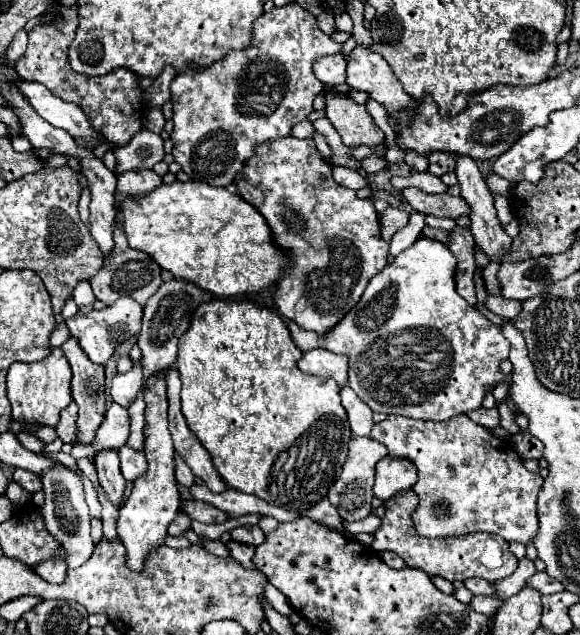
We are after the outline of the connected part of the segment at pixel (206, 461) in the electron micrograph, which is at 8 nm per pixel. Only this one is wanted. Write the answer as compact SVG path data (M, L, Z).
M170 368L166 372L166 384L168 384L168 420L170 420L170 434L174 440L174 448L176 452L182 456L182 460L188 464L188 468L192 470L192 474L196 478L202 478L204 484L212 490L212 492L224 492L226 484L222 482L222 478L216 474L210 452L198 442L198 438L194 438L194 432L188 428L186 418L180 410L180 378L178 378L178 370Z

